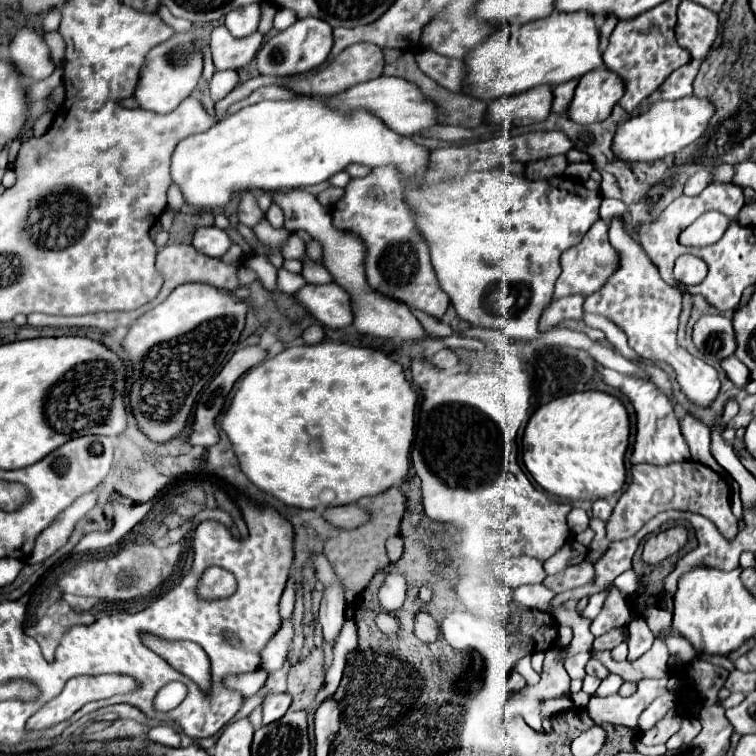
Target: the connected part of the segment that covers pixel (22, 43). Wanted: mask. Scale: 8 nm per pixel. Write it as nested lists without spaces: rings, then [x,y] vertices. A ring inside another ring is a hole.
[[[23,27],[13,35],[9,41],[9,57],[31,81],[49,77],[56,68],[43,35],[33,27]]]

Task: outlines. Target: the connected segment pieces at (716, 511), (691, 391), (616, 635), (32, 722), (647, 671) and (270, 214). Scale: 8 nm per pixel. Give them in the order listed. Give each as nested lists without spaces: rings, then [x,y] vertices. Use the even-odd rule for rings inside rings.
[[[681,461],[671,465],[633,465],[631,469],[631,483],[627,491],[617,501],[609,525],[607,525],[607,539],[621,541],[635,535],[649,519],[653,519],[661,511],[679,509],[699,513],[711,519],[721,535],[729,541],[737,535],[737,519],[733,517],[730,503],[730,486],[725,477],[715,473],[711,467],[695,463],[695,461]]]
[[[675,367],[683,393],[699,403],[709,405],[719,393],[719,377],[713,367]]]
[[[611,629],[609,633],[605,633],[603,637],[599,637],[599,639],[593,641],[591,653],[593,653],[593,651],[603,651],[603,649],[613,649],[613,647],[617,647],[621,641],[623,641],[623,633],[621,633],[619,629]]]
[[[129,675],[79,677],[79,681],[71,679],[55,699],[51,699],[27,721],[27,731],[43,731],[63,723],[89,701],[107,699],[119,693],[133,693],[137,689],[135,683],[137,679]]]
[[[653,645],[643,657],[637,661],[617,662],[611,657],[610,651],[595,653],[592,656],[599,660],[611,673],[623,677],[625,681],[641,681],[647,677],[665,677],[667,675],[667,649],[663,645]]]
[[[273,203],[265,215],[267,215],[267,221],[269,221],[273,227],[283,227],[283,209],[281,209],[279,205]]]

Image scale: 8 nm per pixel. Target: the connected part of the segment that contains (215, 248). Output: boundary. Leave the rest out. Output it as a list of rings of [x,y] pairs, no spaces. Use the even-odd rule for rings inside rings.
[[[201,227],[193,237],[193,247],[209,257],[221,257],[233,245],[231,237],[219,227]]]

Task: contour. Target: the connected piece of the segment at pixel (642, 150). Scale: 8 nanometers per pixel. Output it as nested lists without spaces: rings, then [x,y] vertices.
[[[693,95],[677,101],[657,101],[647,111],[643,111],[637,117],[631,117],[617,129],[617,133],[613,135],[611,149],[617,155],[617,159],[625,163],[663,159],[693,143],[705,131],[713,113],[715,111],[709,101],[697,99]]]

